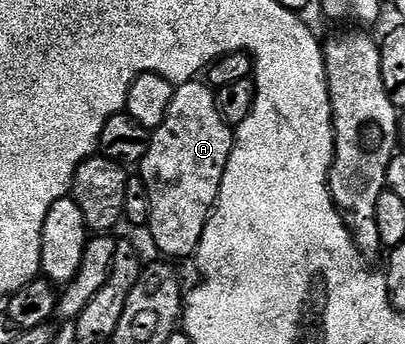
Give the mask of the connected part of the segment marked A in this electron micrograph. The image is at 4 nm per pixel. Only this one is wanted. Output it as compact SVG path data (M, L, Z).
M206 81L178 83L169 112L158 128L150 131L148 151L137 166L138 177L149 192L151 238L168 259L192 257L198 251L235 146L233 127L221 116L215 96Z

